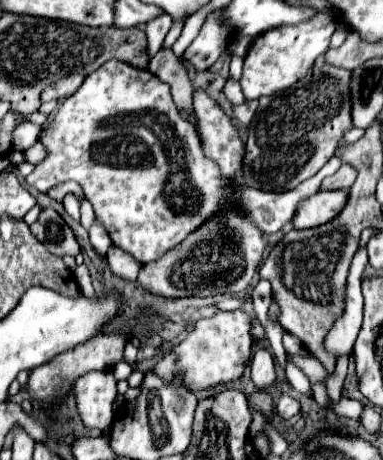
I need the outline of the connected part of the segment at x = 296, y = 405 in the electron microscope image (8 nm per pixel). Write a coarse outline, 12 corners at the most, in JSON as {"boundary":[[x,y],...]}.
{"boundary":[[282,395],[276,413],[284,419],[294,417],[302,407],[300,399]]}

